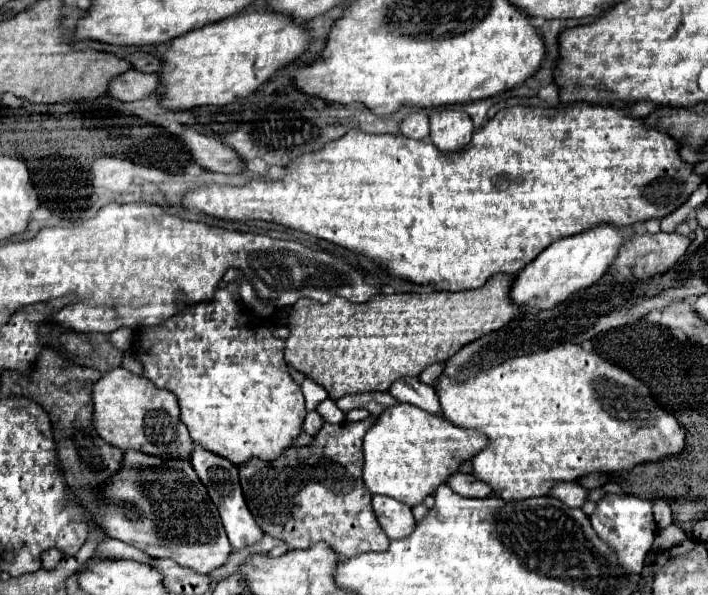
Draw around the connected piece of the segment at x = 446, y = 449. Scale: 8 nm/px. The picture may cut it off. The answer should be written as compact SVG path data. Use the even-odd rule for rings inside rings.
M395 403L375 417L363 439L363 483L371 493L399 499L413 507L433 493L463 459L473 457L487 445L485 435L457 427L441 415L427 413L409 403Z

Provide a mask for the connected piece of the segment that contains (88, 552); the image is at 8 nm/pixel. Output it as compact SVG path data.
M93 527L93 531L89 533L89 537L87 537L87 543L77 551L77 555L75 555L75 559L79 561L79 563L85 563L87 559L91 559L93 557L93 553L95 553L95 545L97 545L97 539L99 537L103 537L105 533L99 529L99 527Z

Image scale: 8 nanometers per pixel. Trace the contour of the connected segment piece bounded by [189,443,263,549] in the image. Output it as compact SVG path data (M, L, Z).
M195 443L193 445L193 451L191 451L191 465L195 469L195 473L199 475L201 483L207 487L209 491L209 497L211 501L217 505L219 509L219 515L221 515L221 521L223 521L223 527L227 531L227 537L231 541L231 545L235 549L241 549L241 547L247 547L251 543L257 543L263 535L263 531L259 529L259 525L255 523L255 519L251 517L247 505L245 505L245 499L243 499L243 491L241 491L241 485L239 485L239 473L237 473L237 467L227 461L225 457L221 455L215 455L211 451L207 451L203 445Z

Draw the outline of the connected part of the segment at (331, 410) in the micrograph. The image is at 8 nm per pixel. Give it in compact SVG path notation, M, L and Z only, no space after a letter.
M325 399L323 403L317 405L317 413L327 421L327 423L341 423L345 419L345 413L335 405L333 399Z

